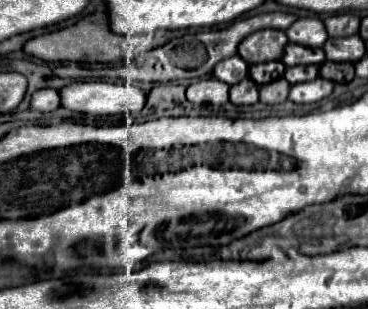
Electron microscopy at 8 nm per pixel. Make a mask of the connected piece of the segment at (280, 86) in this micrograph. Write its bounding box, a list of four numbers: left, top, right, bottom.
[259,77,291,105]

